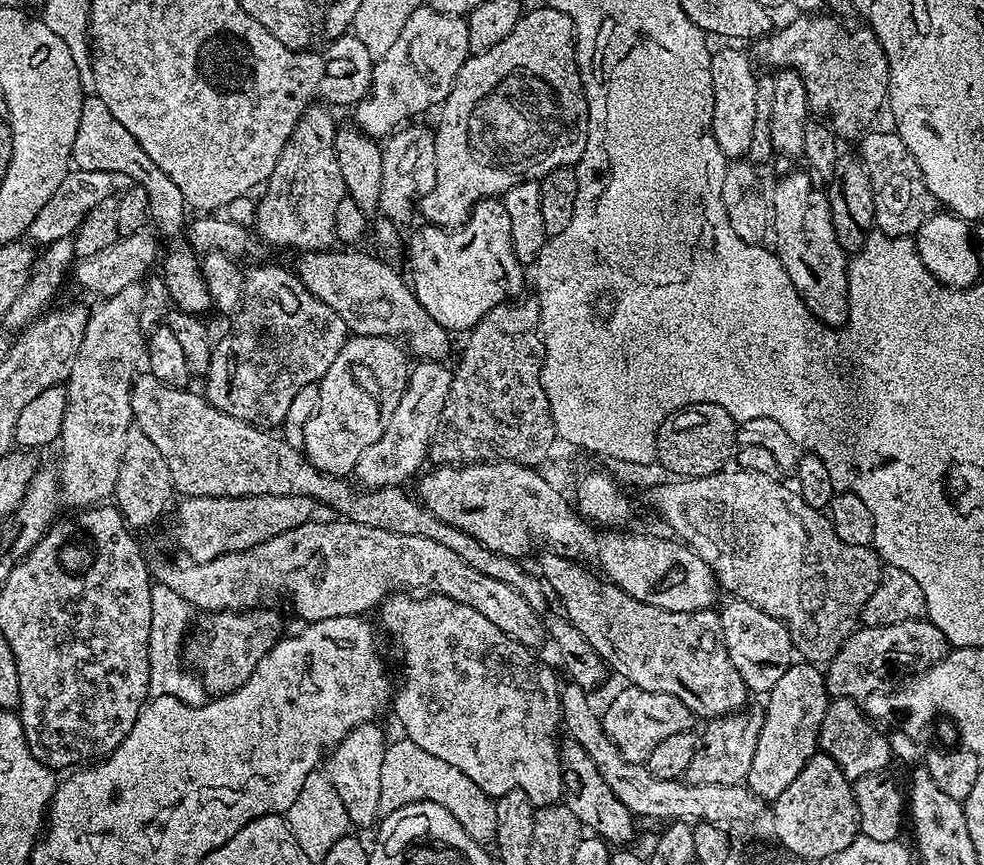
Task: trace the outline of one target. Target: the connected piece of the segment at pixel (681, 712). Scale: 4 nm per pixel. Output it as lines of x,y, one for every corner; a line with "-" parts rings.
632,685
624,686
610,702
606,712
601,715
604,732
623,757
635,764
647,763
651,751
670,734
689,731
693,726
692,711
686,702
678,702
674,694
645,692

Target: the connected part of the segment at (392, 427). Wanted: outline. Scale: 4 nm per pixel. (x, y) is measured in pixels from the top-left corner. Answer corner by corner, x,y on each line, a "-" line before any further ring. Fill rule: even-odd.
425,359
411,365
408,385
402,394
402,402
398,402
398,410
394,410
394,418
390,418
386,430
382,430
382,438
366,446
366,450
362,450
362,458
358,458
354,480
357,480
355,483
361,489
375,490
403,485
403,480
410,479
412,475
415,477
425,467
423,464
428,460
428,447
438,426
446,394
450,394
452,385
454,372
446,365
439,360

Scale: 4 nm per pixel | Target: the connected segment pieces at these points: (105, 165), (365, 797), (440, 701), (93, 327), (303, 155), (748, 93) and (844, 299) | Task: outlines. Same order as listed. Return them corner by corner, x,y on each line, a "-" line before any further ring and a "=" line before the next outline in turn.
95,94
89,95
82,106
78,134
74,134
71,163
79,170
110,172
117,177
127,177
129,181
134,176
144,176
144,180
148,180
148,184
152,184
152,188
156,188
156,184
160,184
160,180
156,180
156,166
154,166
154,162
148,160
146,150
142,150
142,146
138,146
134,134
130,134
130,130
126,130
126,126
122,126
122,122
118,122
118,118
114,118
114,114
110,114
110,110
106,110
106,102
102,102
100,97
=
379,723
359,724
350,730
342,742
327,753
322,764
322,771
328,777
330,786
338,790
338,798
342,798
342,806
346,806
349,825
371,829
377,823
380,811
380,795
382,794
382,762
386,739
=
393,594
380,605
378,609
380,624
392,635
396,648
400,651
400,664
404,667
404,685
399,685
394,696
396,704
396,716
404,727
403,735
413,740
426,754
434,754
434,758
442,758
442,762
450,762
450,766
458,766
478,790
482,790
488,796
499,798
507,792
524,792
526,798
534,806
555,805
565,795
564,769
560,766
560,744
556,740
556,727
562,724
562,709
560,707
561,681
556,681
556,676
550,669
540,669
540,664
535,660
533,649
522,646
516,640
510,639
490,618
484,614
478,614
470,606
462,602
454,602
445,596
434,596
431,594
=
143,283
131,284
126,286
126,290
118,290
118,294
101,299
100,304
95,309
91,309
88,317
88,325
86,326
86,334
82,338
82,346
78,350
78,354
74,358
74,366
70,370
66,381
66,387
68,389
68,405
66,406
66,418
62,418
62,430
60,431
60,439
58,441
58,448
64,451
64,457
60,460
60,468
58,467
58,488
62,493
62,500
68,504
73,504
73,509
83,510
93,506
99,506
105,502
113,499
113,492
115,490
116,483
118,482
119,462
122,460
123,446
126,443
126,434
128,429
133,427
134,421
132,418
132,381
136,379
138,375
138,369
141,367
142,357
146,352
146,336
142,331
139,324
139,314
142,307
142,296
145,292
145,285
=
313,102
308,105
298,126
290,134
286,146
282,146
282,154
278,154
278,162
270,174
267,184
263,185
264,197
256,204
256,228
254,232
268,244
276,248
296,248
301,252
326,252
337,243
335,232
335,214
338,202
346,197
342,170
338,170
338,158
334,150
334,138
338,127
332,121
329,109
323,103
=
743,47
720,48
712,52
712,85
714,86
714,118
712,133
714,142
729,161
736,162
747,157
753,135
755,84
757,69
752,69
753,61
743,52
=
807,171
792,172
770,188
770,232
776,235
774,251
780,257
794,290
804,299
813,316
829,328
838,328
848,321
849,257
834,238
834,222
830,218
827,195
812,185

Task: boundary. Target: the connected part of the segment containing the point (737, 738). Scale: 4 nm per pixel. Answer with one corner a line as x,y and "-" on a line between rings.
755,702
738,712
707,721
704,733
699,733
694,758
684,771
683,779
689,784
741,784
750,774
750,762
754,762
754,750
758,750
758,734
762,734
765,709

